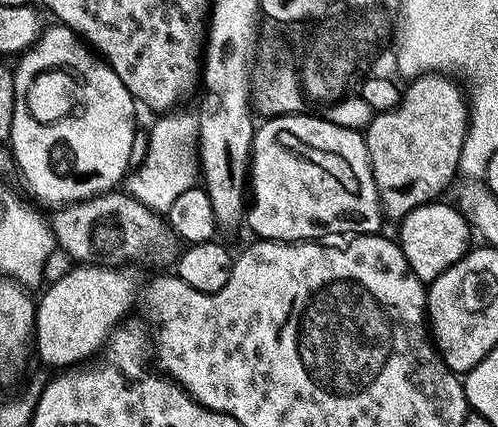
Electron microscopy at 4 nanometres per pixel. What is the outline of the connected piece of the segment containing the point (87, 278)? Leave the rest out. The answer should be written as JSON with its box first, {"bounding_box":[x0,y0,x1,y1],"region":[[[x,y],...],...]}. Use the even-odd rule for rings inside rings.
{"bounding_box":[35,263,139,367],"region":[[[81,263],[73,268],[77,269],[63,274],[36,302],[35,349],[53,357],[57,367],[72,367],[92,358],[113,336],[125,312],[139,297],[137,273],[130,267]]]}

